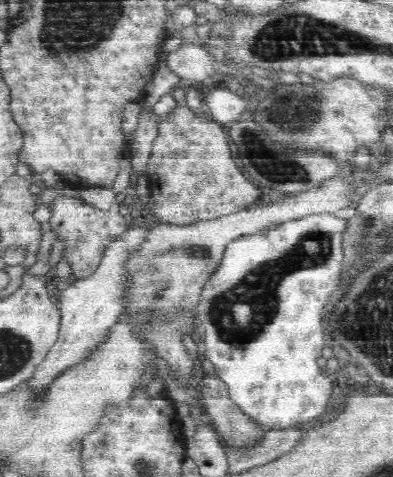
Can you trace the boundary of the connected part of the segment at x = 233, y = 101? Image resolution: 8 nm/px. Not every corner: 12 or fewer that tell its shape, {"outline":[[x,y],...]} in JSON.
{"outline":[[225,86],[203,92],[202,104],[226,127],[247,114],[247,100]]}

